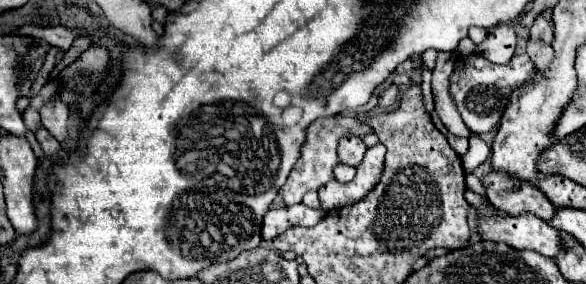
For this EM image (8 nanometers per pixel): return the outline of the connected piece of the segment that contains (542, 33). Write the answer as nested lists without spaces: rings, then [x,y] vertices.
[[[538,16],[538,18],[534,20],[534,26],[530,28],[530,40],[552,44],[552,40],[554,40],[552,24],[550,24],[550,22],[548,22],[544,16]]]

